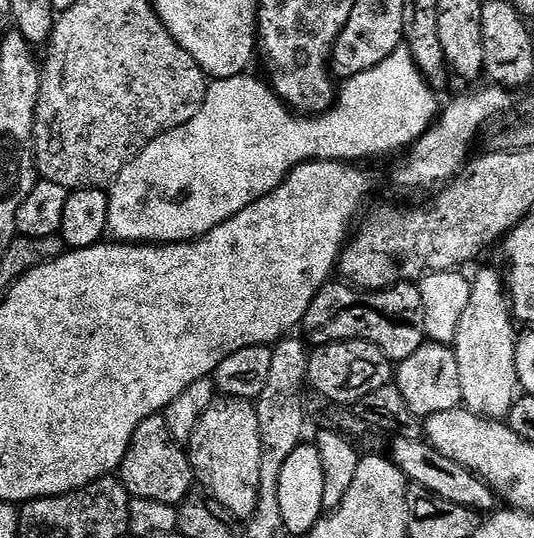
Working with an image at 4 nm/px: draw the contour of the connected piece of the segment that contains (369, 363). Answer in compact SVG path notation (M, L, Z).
M331 341L310 350L307 380L314 392L338 405L353 407L365 395L393 381L393 362L376 345L368 341Z

